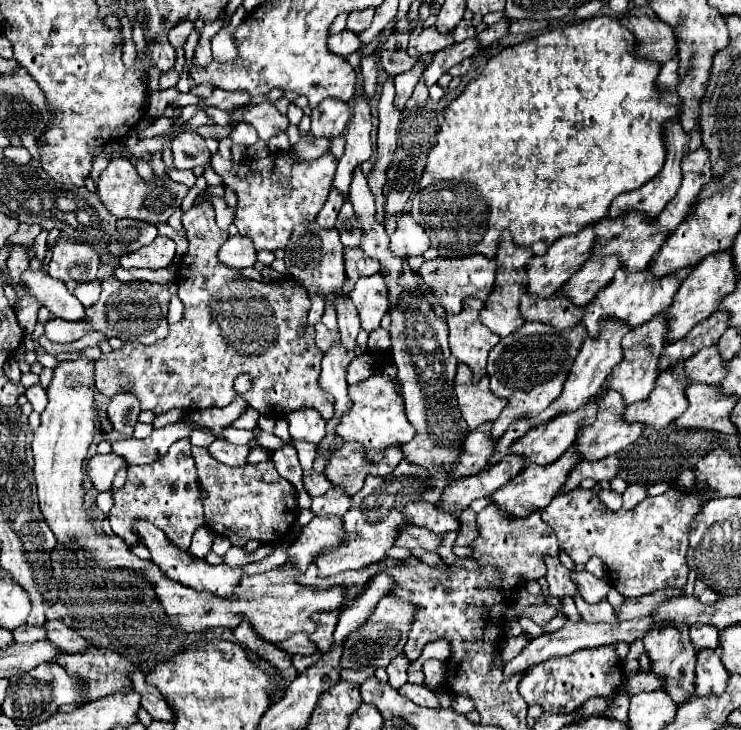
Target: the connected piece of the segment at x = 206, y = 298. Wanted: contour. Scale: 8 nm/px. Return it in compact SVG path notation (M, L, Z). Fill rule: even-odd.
M207 197L195 201L193 207L183 213L181 221L189 239L189 251L181 259L179 267L179 299L185 307L183 319L175 325L169 325L169 335L153 345L129 341L123 343L123 347L117 351L103 353L95 361L95 389L109 399L117 393L131 393L139 399L143 411L153 409L155 415L159 415L173 407L185 411L225 407L237 397L233 389L235 377L239 373L249 373L253 377L253 389L243 393L243 399L257 413L281 417L301 407L313 407L321 413L323 419L331 419L333 397L329 397L329 393L321 393L319 387L323 351L315 347L315 329L307 323L307 315L311 309L309 293L291 279L259 283L253 279L243 279L239 271L223 265L217 259L217 251L223 245L223 241L227 241L229 233L217 227L213 203Z

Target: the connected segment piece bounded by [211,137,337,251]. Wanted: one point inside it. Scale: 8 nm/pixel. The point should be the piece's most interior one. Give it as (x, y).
(274, 194)

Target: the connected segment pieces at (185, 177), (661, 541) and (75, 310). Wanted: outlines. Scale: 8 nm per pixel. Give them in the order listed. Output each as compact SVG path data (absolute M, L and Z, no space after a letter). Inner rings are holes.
M167 168L166 172L168 177L172 179L172 181L185 184L189 188L192 188L195 185L196 176L193 174L193 171L190 169L178 170L175 168Z
M575 489L569 495L557 495L541 509L543 521L557 533L559 549L575 563L587 563L593 555L607 565L609 583L623 597L641 597L657 589L685 587L687 583L687 545L689 523L701 509L701 501L693 493L667 489L657 497L647 497L631 511L603 511L603 503L593 497L593 491Z
M27 269L21 275L21 285L27 287L29 293L33 293L33 297L43 307L47 307L55 317L69 319L69 321L85 319L83 305L67 291L63 281L57 281L43 271Z

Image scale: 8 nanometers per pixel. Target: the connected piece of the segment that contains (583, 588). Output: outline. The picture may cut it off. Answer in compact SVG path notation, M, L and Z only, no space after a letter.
M573 571L573 581L587 603L597 603L605 599L607 591L611 589L611 585L605 579L599 579L587 571Z

